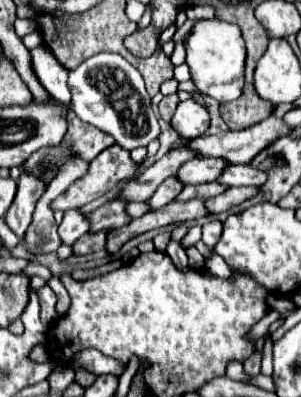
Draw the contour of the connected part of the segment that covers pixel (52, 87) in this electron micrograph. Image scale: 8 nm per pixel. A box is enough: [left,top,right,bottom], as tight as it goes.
[30,46,70,104]

